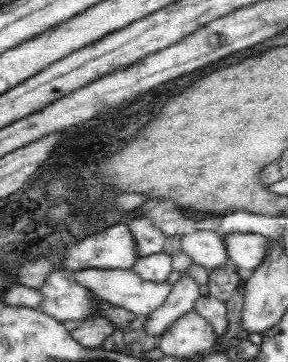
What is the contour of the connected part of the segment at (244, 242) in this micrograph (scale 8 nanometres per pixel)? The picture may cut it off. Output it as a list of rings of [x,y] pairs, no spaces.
[[[231,234],[224,236],[227,254],[243,274],[250,274],[264,262],[271,241],[259,234]]]

